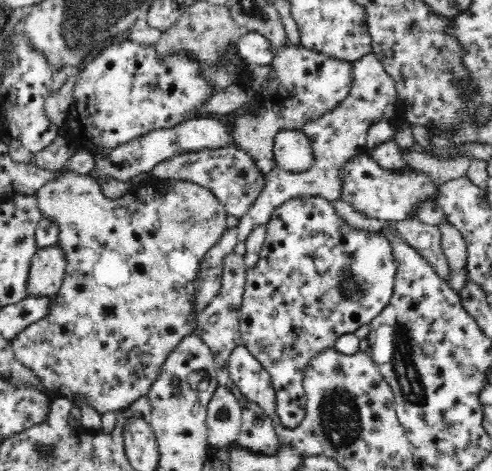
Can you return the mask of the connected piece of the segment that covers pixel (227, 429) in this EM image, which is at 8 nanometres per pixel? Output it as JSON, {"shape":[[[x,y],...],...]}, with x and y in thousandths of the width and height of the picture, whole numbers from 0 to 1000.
{"shape":[[[441,817],[419,870],[423,936],[429,951],[474,943],[492,902],[494,866],[457,817]]]}

